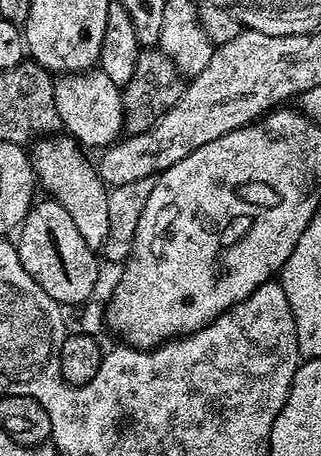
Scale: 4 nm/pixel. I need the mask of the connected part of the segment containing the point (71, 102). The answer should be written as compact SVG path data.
M99 68L57 76L52 86L54 107L60 117L63 132L73 137L81 146L100 151L113 144L125 132L124 95L121 86L110 83L110 79Z

